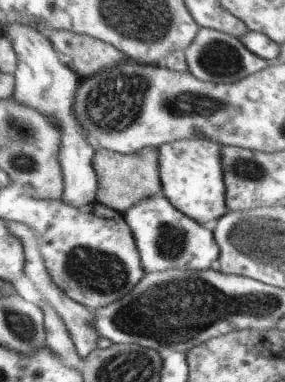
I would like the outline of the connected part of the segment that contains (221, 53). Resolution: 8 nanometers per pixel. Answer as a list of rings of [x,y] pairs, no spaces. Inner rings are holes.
[[[206,27],[199,29],[196,38],[184,50],[184,54],[187,70],[197,79],[208,82],[236,82],[237,80],[246,78],[249,74],[262,70],[269,64],[263,58],[252,54],[240,39],[219,30]]]

